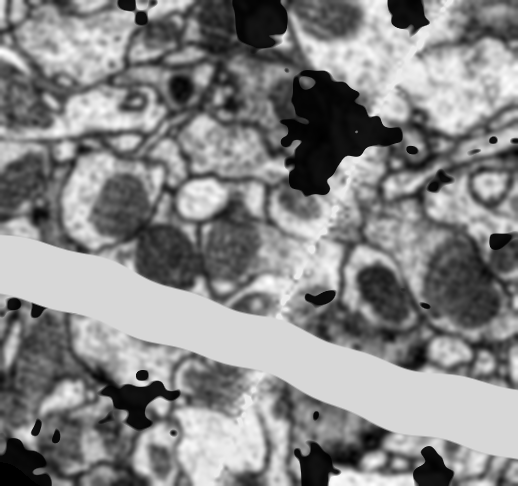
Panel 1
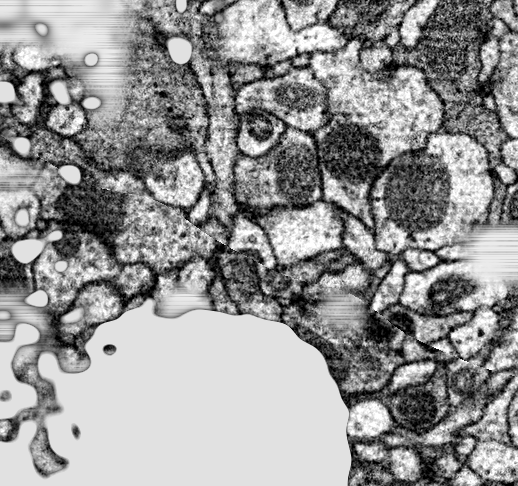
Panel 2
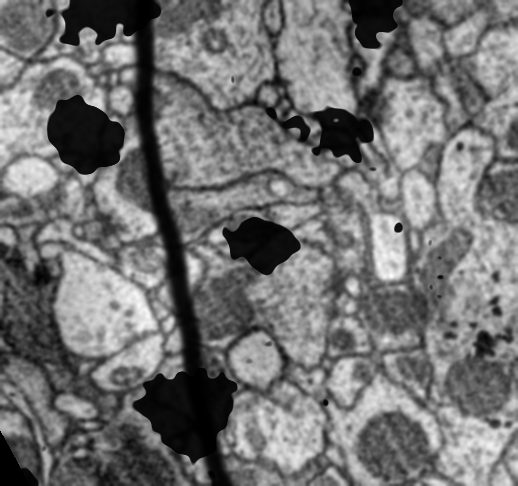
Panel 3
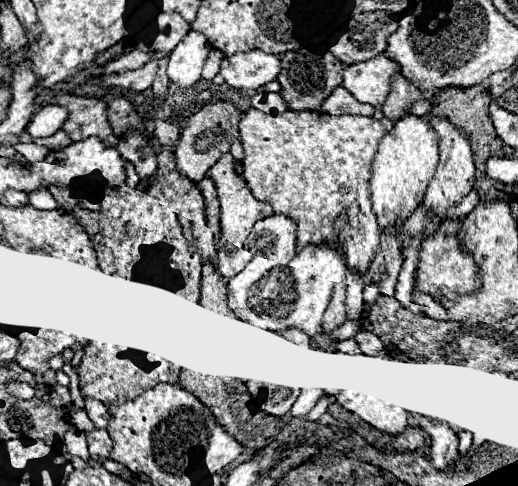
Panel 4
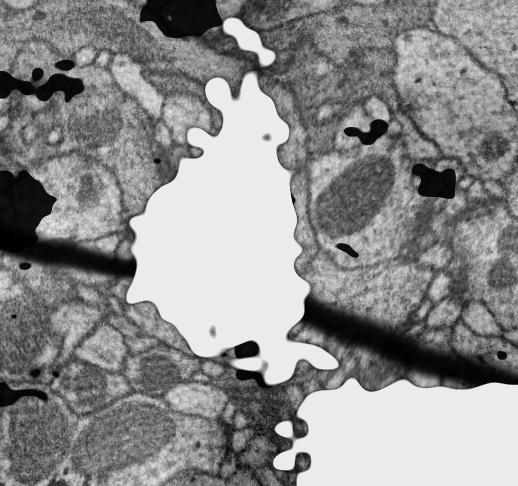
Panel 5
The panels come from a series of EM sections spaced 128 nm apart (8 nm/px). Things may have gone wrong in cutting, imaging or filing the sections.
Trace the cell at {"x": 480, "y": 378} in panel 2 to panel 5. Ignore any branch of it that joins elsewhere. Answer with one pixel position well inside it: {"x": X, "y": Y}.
{"x": 87, "y": 389}

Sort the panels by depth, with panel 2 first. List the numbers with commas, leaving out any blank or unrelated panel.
2, 1, 3, 4, 5

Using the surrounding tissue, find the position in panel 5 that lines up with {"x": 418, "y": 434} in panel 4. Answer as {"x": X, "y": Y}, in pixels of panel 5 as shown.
{"x": 150, "y": 76}

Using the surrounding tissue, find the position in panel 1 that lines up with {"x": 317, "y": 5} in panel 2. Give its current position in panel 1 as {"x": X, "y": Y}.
{"x": 150, "y": 447}

